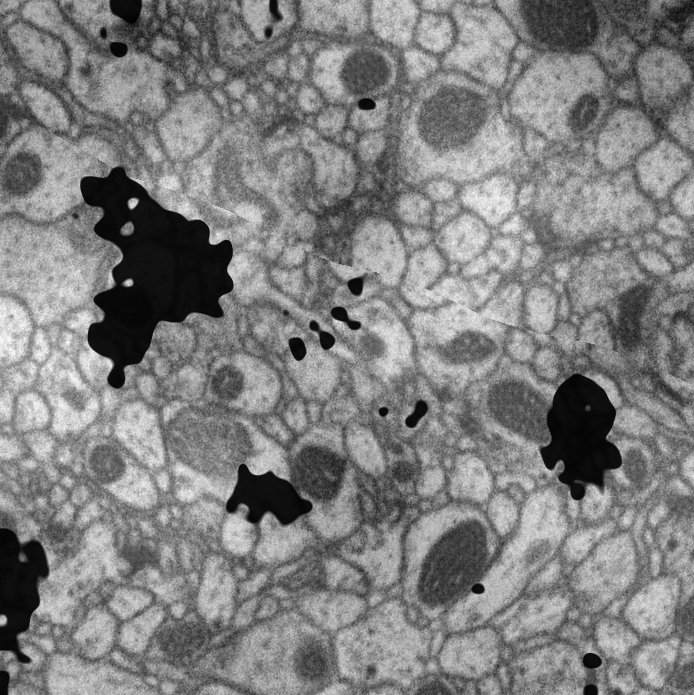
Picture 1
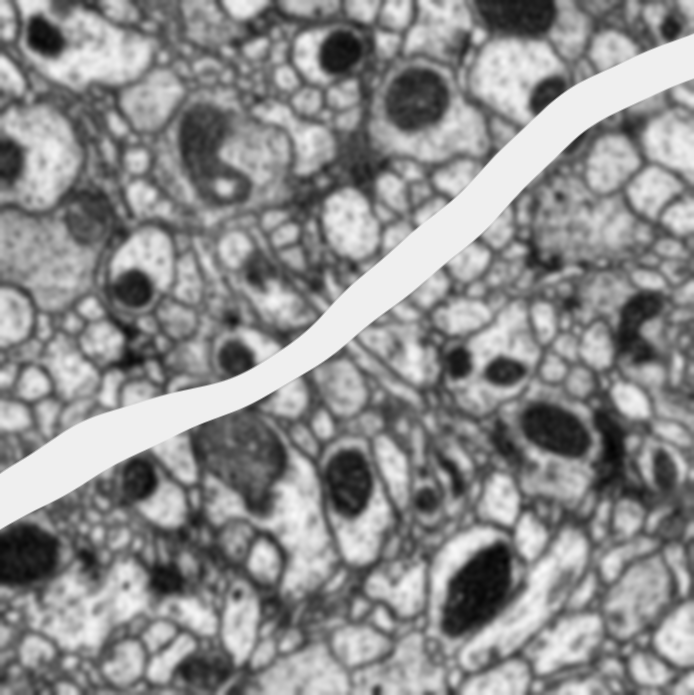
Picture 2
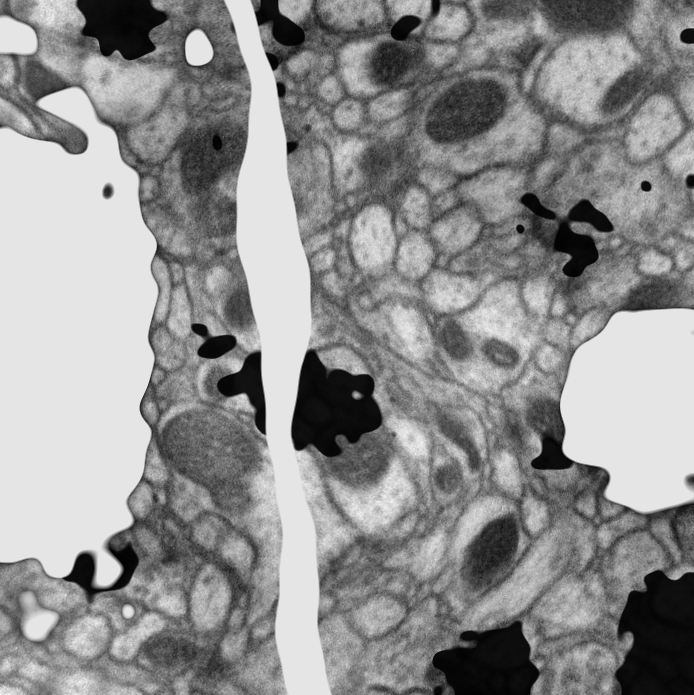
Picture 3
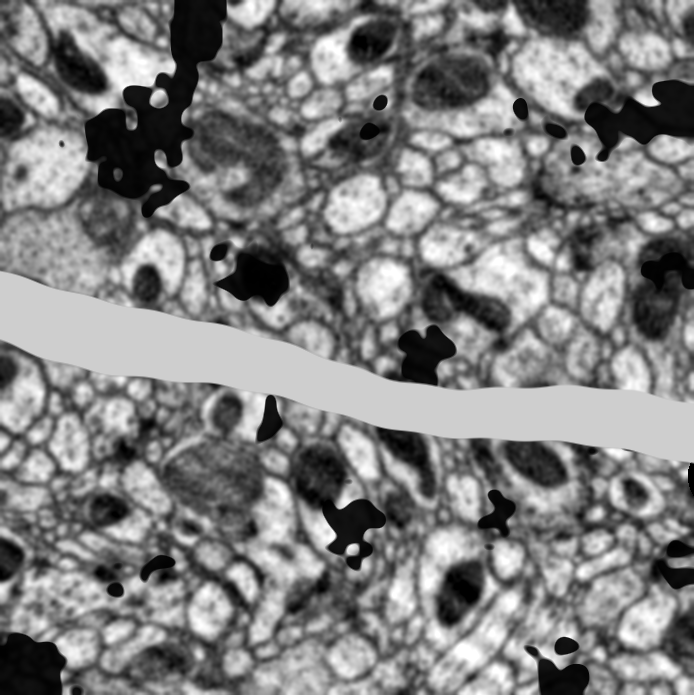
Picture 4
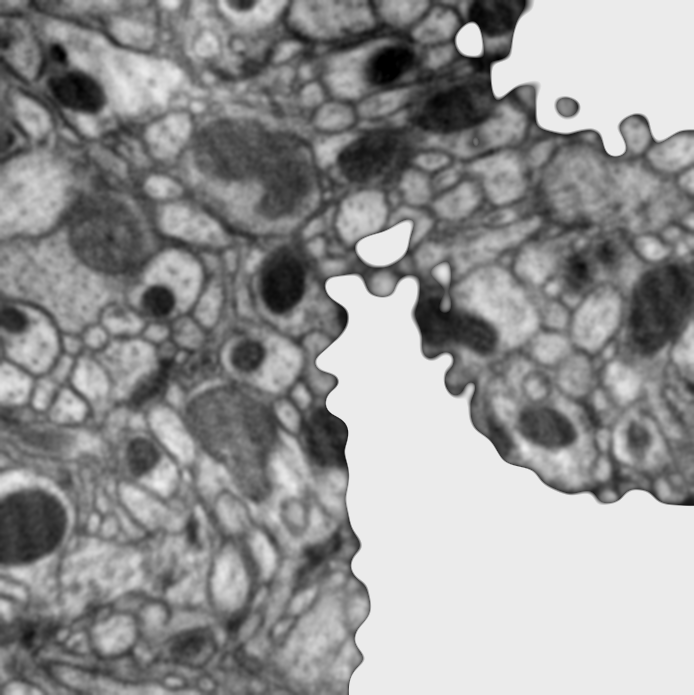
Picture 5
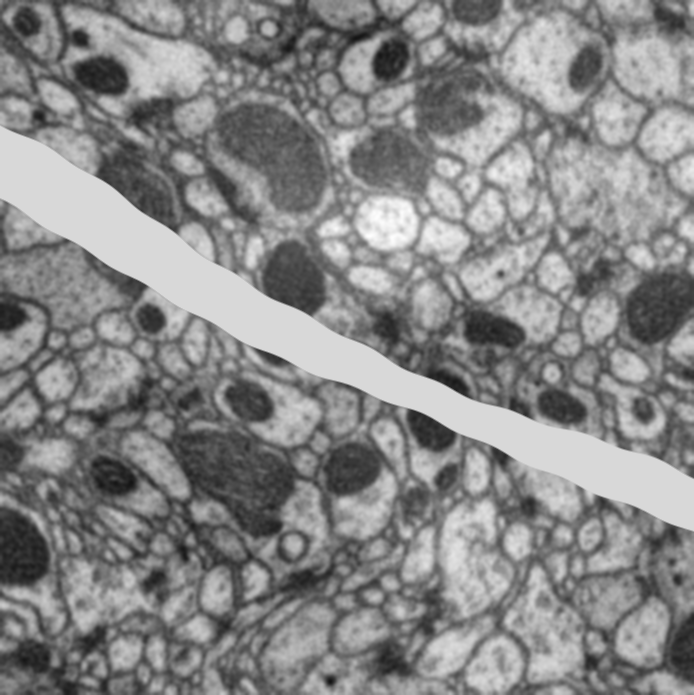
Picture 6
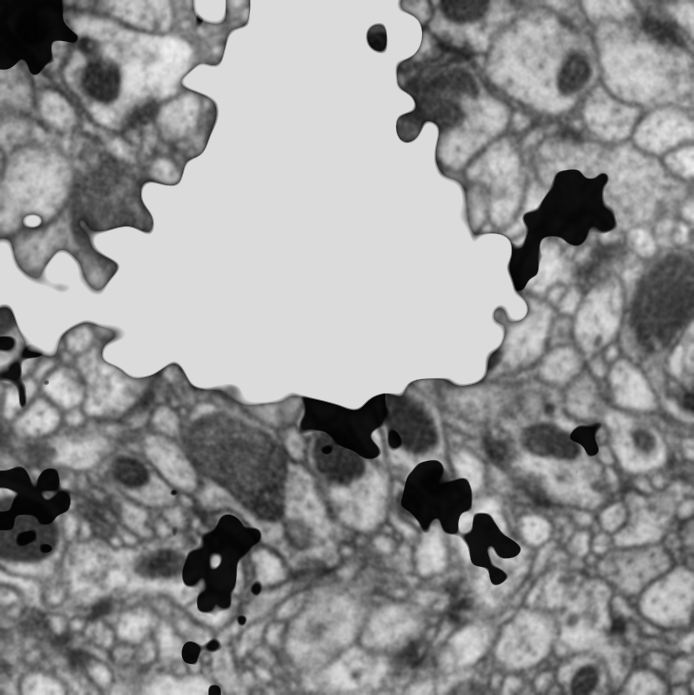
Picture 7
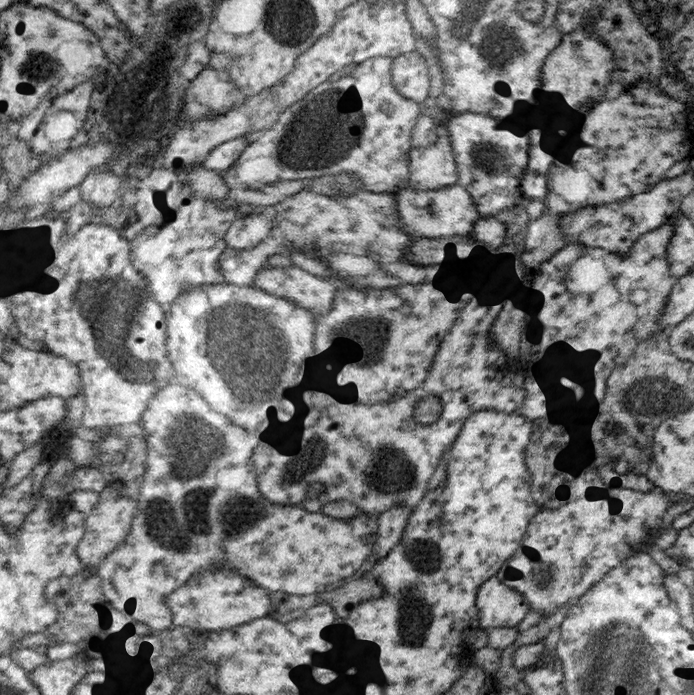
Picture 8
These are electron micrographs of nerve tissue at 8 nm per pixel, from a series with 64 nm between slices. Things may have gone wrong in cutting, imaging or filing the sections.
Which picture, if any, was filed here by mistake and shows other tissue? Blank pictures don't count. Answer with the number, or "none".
8

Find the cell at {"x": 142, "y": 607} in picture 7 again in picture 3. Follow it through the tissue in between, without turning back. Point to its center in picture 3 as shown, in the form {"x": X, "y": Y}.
{"x": 85, "y": 638}

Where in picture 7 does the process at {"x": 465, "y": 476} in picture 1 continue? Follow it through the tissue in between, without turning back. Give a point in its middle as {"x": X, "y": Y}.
{"x": 466, "y": 466}

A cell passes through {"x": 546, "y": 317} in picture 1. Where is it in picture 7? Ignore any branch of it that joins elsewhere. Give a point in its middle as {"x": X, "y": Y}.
{"x": 543, "y": 265}

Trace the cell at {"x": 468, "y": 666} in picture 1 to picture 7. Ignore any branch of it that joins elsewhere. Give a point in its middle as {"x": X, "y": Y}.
{"x": 528, "y": 639}

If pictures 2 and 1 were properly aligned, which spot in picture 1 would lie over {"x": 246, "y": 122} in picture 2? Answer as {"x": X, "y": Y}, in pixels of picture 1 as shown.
{"x": 271, "y": 146}

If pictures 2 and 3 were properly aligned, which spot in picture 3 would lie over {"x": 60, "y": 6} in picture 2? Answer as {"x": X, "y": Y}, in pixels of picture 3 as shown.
{"x": 57, "y": 51}

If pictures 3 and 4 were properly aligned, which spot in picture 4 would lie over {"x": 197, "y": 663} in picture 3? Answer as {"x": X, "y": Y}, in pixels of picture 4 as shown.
{"x": 195, "y": 674}

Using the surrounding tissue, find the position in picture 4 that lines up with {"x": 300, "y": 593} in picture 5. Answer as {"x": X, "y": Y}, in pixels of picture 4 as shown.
{"x": 285, "y": 627}

